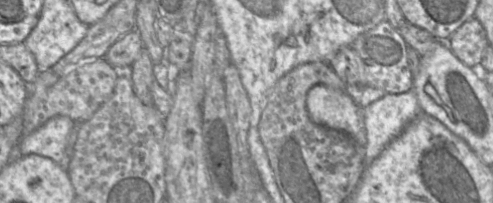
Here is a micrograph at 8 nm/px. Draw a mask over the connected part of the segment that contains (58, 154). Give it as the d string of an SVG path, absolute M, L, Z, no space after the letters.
M54 116L19 141L22 155L38 154L49 157L66 169L70 157L66 155L70 131L77 123L67 116Z

